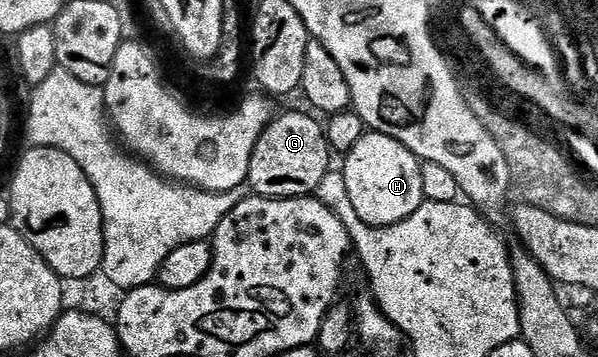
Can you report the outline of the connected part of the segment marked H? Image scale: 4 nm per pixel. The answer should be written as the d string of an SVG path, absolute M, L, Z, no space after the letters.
M354 110L327 116L325 131L332 153L351 152L343 164L341 178L345 182L345 190L349 190L349 202L353 202L353 210L357 210L357 218L361 218L369 226L377 226L378 228L393 226L397 222L409 218L409 214L413 214L413 210L421 207L424 202L421 190L421 170L419 169L421 161L401 142L380 132L370 131L366 122Z

